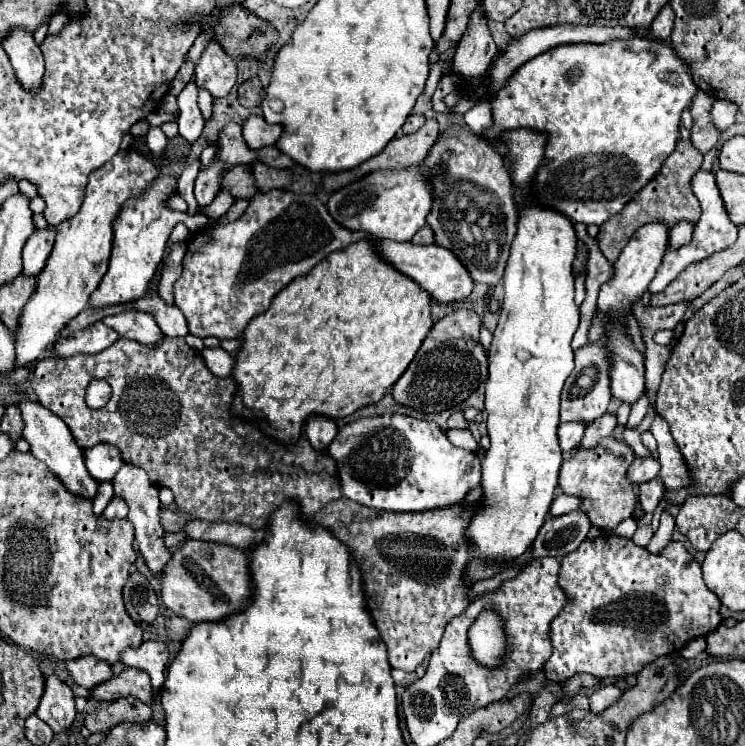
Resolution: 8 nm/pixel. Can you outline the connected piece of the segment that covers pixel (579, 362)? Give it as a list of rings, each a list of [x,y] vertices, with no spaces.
[[[591,342],[575,350],[575,370],[567,378],[561,392],[561,422],[571,422],[571,420],[593,422],[595,418],[607,412],[607,406],[611,402],[609,372],[611,372],[611,358],[603,344]]]

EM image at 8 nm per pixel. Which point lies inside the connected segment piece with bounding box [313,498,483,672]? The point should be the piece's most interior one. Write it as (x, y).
(411, 562)

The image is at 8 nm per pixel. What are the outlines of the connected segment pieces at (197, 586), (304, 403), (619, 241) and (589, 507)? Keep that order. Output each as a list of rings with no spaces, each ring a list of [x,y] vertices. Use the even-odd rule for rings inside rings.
[[[185,540],[177,548],[171,548],[171,560],[167,568],[163,568],[161,582],[161,598],[165,608],[173,614],[187,618],[189,622],[217,622],[227,618],[229,614],[241,612],[251,596],[249,568],[247,568],[247,552],[239,548],[231,548],[227,544],[207,544],[205,540]]]
[[[363,238],[355,244],[349,244],[343,250],[337,250],[333,254],[329,254],[325,260],[321,260],[307,276],[299,276],[295,278],[291,284],[287,284],[287,288],[283,288],[283,292],[279,292],[275,296],[275,300],[271,302],[271,308],[259,316],[255,316],[247,330],[243,332],[243,348],[237,352],[235,356],[235,370],[233,370],[233,378],[239,384],[237,396],[233,400],[231,412],[235,412],[237,416],[243,416],[243,406],[251,412],[251,418],[265,418],[273,424],[275,432],[271,432],[271,436],[275,436],[277,440],[283,442],[295,442],[301,436],[303,424],[311,414],[323,414],[323,416],[331,416],[331,418],[343,418],[353,414],[355,410],[367,406],[367,404],[375,404],[383,398],[383,394],[399,380],[399,376],[405,372],[405,368],[409,366],[409,362],[413,360],[413,356],[417,354],[421,342],[425,340],[427,332],[433,328],[433,318],[431,318],[431,296],[429,292],[423,292],[423,288],[419,288],[419,284],[415,284],[409,276],[399,274],[399,270],[391,268],[391,264],[387,264],[387,260],[383,260],[383,256],[379,256],[375,238]]]
[[[679,140],[675,152],[665,160],[663,172],[655,176],[639,194],[635,194],[635,198],[627,202],[623,212],[613,216],[611,220],[607,220],[607,224],[599,228],[599,248],[611,264],[615,264],[615,260],[619,258],[619,252],[625,248],[627,240],[633,236],[637,228],[657,220],[665,222],[667,226],[673,226],[681,220],[691,220],[693,224],[699,220],[701,208],[699,208],[699,202],[695,200],[695,194],[691,192],[691,178],[701,168],[701,162],[703,162],[703,154],[697,152],[691,142]]]
[[[605,438],[597,448],[591,450],[577,450],[573,458],[565,460],[559,472],[559,486],[565,494],[581,496],[583,504],[581,510],[589,516],[591,524],[597,528],[611,530],[621,520],[629,518],[635,510],[635,488],[627,484],[627,468],[633,462],[633,450],[615,438]]]

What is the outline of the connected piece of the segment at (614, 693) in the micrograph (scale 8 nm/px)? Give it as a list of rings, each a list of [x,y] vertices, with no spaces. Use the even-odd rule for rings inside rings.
[[[609,684],[609,686],[601,686],[601,688],[597,688],[597,690],[589,696],[591,712],[593,712],[593,714],[603,712],[603,710],[609,708],[611,704],[615,704],[615,702],[619,700],[621,694],[623,694],[623,690],[617,688],[615,684]]]

